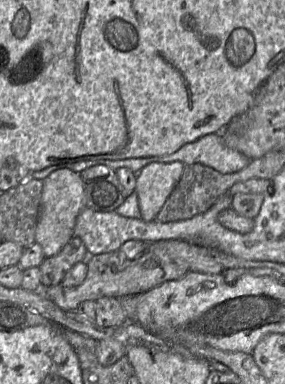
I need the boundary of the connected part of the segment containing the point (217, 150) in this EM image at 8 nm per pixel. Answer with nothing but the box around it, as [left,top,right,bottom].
[29,133,251,181]

